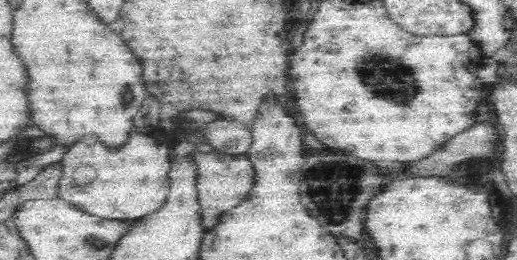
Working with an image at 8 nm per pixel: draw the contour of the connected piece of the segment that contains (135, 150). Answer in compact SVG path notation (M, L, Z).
M133 127L129 134L127 145L121 148L109 148L95 140L79 142L67 150L61 159L63 168L59 179L58 198L61 198L77 210L84 211L99 218L107 220L130 220L149 216L151 212L157 212L169 193L169 170L171 170L170 148L167 144L155 140L153 136L143 132L141 128Z

